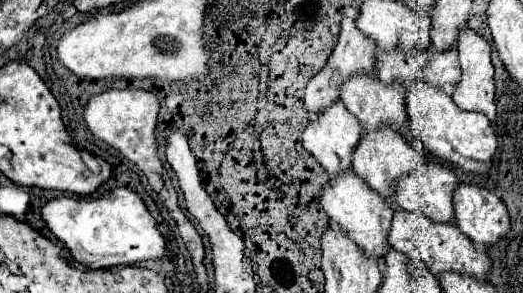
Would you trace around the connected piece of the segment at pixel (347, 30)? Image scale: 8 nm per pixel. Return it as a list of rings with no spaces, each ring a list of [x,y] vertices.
[[[344,16],[342,22],[340,22],[340,36],[338,36],[338,44],[334,46],[332,54],[328,56],[328,62],[326,66],[314,74],[308,84],[306,84],[306,94],[304,94],[304,106],[308,108],[308,112],[320,112],[324,110],[326,106],[330,106],[332,102],[340,100],[338,98],[338,90],[340,90],[340,84],[352,76],[352,74],[372,74],[374,72],[374,56],[376,56],[376,44],[374,40],[368,40],[368,36],[364,36],[356,24],[354,24],[354,18],[350,16]]]

